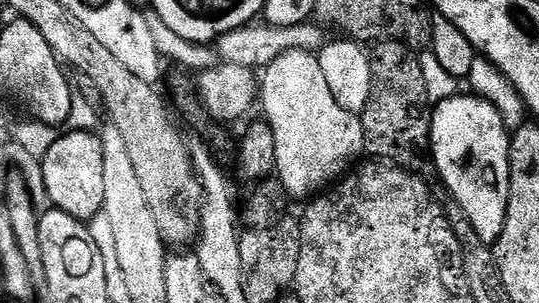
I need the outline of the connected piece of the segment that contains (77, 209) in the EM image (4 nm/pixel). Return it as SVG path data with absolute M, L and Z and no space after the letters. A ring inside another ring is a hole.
M70 131L49 147L41 160L46 198L56 209L81 222L97 216L103 209L103 153L100 138L94 132Z

